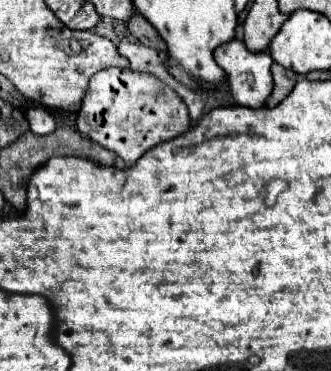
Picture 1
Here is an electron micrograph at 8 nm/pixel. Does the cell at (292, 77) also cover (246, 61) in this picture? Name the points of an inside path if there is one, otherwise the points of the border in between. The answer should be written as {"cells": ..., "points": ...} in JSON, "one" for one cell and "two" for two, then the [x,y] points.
{"cells":"two","points":[[266,107],[267,101],[269,100],[269,97],[272,95],[273,92],[273,76],[271,73],[271,67],[275,61]]}

